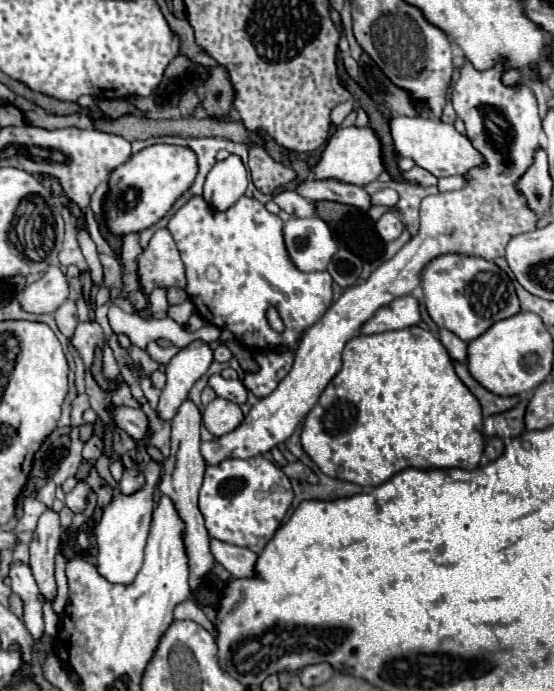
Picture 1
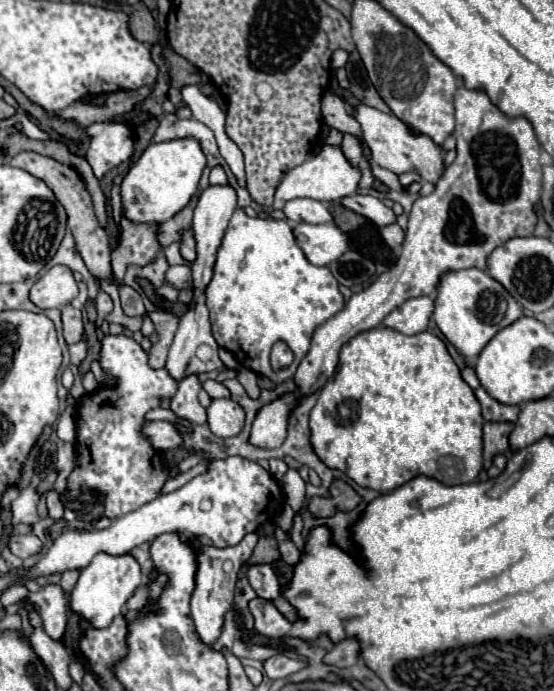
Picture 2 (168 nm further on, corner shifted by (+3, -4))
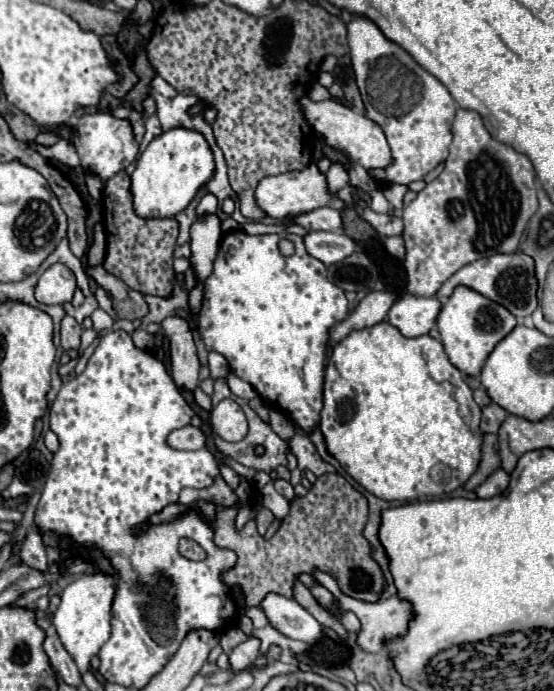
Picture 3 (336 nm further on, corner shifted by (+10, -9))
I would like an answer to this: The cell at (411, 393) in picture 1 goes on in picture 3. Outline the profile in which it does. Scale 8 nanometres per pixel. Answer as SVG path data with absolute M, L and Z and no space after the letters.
M379 322L369 328L353 330L349 336L339 340L333 346L331 358L327 362L327 372L325 372L325 406L321 412L321 432L327 442L327 450L341 462L341 466L351 474L365 490L375 494L377 498L383 500L397 500L397 502L415 502L415 500L431 500L431 498L441 498L455 488L463 486L469 476L477 470L479 458L481 458L481 442L483 434L479 430L481 422L481 406L475 404L473 400L473 390L467 386L463 380L463 374L449 362L449 358L443 352L443 344L431 336L419 336L419 338L405 338L395 326L389 322Z

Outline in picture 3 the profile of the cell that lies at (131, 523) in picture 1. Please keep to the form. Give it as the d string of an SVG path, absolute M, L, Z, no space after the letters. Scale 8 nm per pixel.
M99 572L83 574L79 580L71 582L61 592L61 604L57 612L53 614L53 626L55 626L55 632L61 644L73 656L81 674L85 674L91 668L91 658L97 656L101 646L109 640L109 632L111 632L109 620L111 620L113 596L115 596L113 578L103 576Z

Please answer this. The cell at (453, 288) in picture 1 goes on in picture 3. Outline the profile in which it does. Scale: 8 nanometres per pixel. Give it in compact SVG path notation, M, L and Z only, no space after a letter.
M465 286L455 288L453 296L447 300L437 318L437 328L441 332L441 342L449 362L467 376L479 376L487 356L515 326L517 318L507 308Z

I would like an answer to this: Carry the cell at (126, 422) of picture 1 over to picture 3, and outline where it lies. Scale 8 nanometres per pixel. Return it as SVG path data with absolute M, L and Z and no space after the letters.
M183 426L169 434L169 446L177 450L199 450L205 446L205 434L197 426Z

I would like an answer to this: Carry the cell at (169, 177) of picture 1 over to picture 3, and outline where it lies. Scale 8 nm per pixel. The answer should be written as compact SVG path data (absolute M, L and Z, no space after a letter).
M177 126L155 136L145 152L139 156L135 172L131 174L131 192L135 212L143 218L165 218L177 216L193 196L205 186L215 174L213 152L201 132Z

